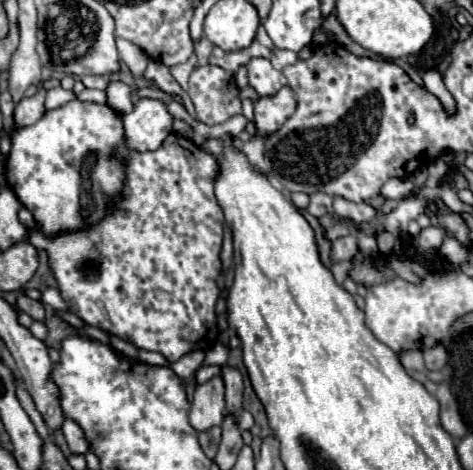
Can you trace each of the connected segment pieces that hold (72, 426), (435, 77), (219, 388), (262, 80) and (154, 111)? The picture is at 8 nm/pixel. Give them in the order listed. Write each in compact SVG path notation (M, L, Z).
M66 419L62 423L62 431L72 453L86 453L90 449L90 445L86 443L86 435L82 435L82 427L78 427L74 419Z
M428 69L428 71L424 71L424 73L422 73L422 81L424 81L424 87L426 87L430 93L434 93L434 95L444 103L444 109L446 109L446 111L452 113L452 111L456 109L454 99L452 99L450 93L446 91L446 87L444 87L444 83L442 83L442 75L440 75L438 69Z
M220 375L202 383L194 391L190 423L196 431L220 425L224 419L224 381Z
M252 59L248 65L248 81L260 97L274 95L282 89L282 75L276 71L268 59Z
M138 99L138 105L132 113L124 115L126 145L134 151L154 151L172 131L174 117L160 99Z

